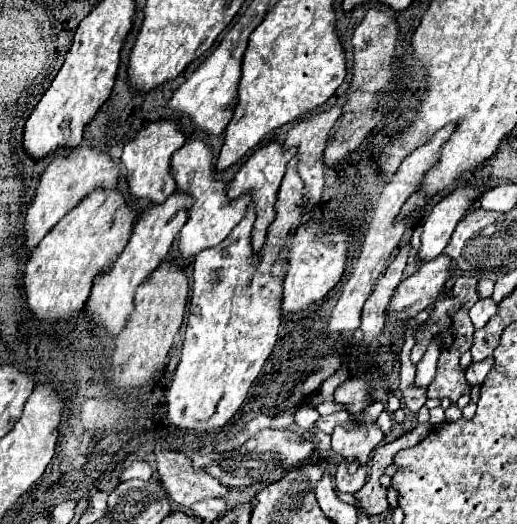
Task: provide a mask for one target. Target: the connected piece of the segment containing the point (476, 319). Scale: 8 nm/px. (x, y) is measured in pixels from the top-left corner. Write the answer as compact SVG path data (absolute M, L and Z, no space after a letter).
M481 298L479 302L475 302L475 306L469 310L469 316L471 316L471 322L475 328L483 328L487 324L487 320L497 314L499 310L499 304L493 300L493 298Z

